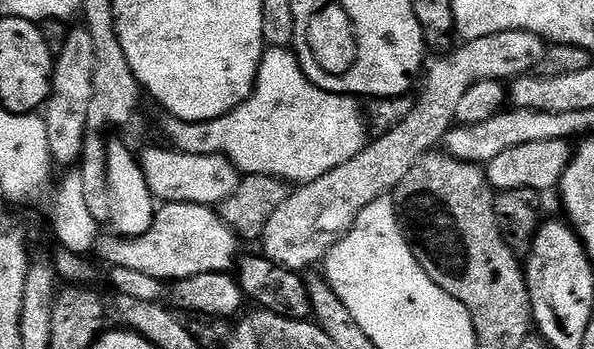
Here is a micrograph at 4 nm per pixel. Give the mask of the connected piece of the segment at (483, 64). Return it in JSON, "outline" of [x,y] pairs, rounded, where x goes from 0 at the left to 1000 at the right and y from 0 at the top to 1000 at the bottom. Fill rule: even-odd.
{"outline":[[[862,86],[860,92],[833,92],[827,103],[778,117],[761,149],[729,172],[736,178],[724,175],[712,212],[715,272],[709,284],[705,278],[700,284],[692,332],[685,332],[685,344],[678,344],[678,355],[672,355],[672,367],[658,367],[658,378],[630,393],[630,407],[626,398],[608,430],[604,447],[584,458],[584,470],[574,470],[571,481],[551,493],[551,504],[537,504],[537,516],[502,530],[483,562],[480,582],[458,613],[456,630],[449,630],[449,653],[436,688],[438,725],[449,745],[485,774],[502,779],[519,777],[527,768],[519,768],[519,762],[527,762],[532,751],[534,759],[545,754],[554,713],[588,673],[604,607],[611,607],[611,596],[618,596],[618,585],[660,559],[667,547],[668,530],[678,516],[678,504],[685,504],[685,493],[692,493],[692,481],[699,481],[699,470],[705,470],[709,450],[731,438],[747,410],[751,384],[763,370],[769,350],[773,295],[785,272],[786,252],[793,252],[813,229],[833,229],[850,241],[865,223],[882,223],[884,215],[899,209],[909,192],[919,152],[919,112],[886,86]]]}

